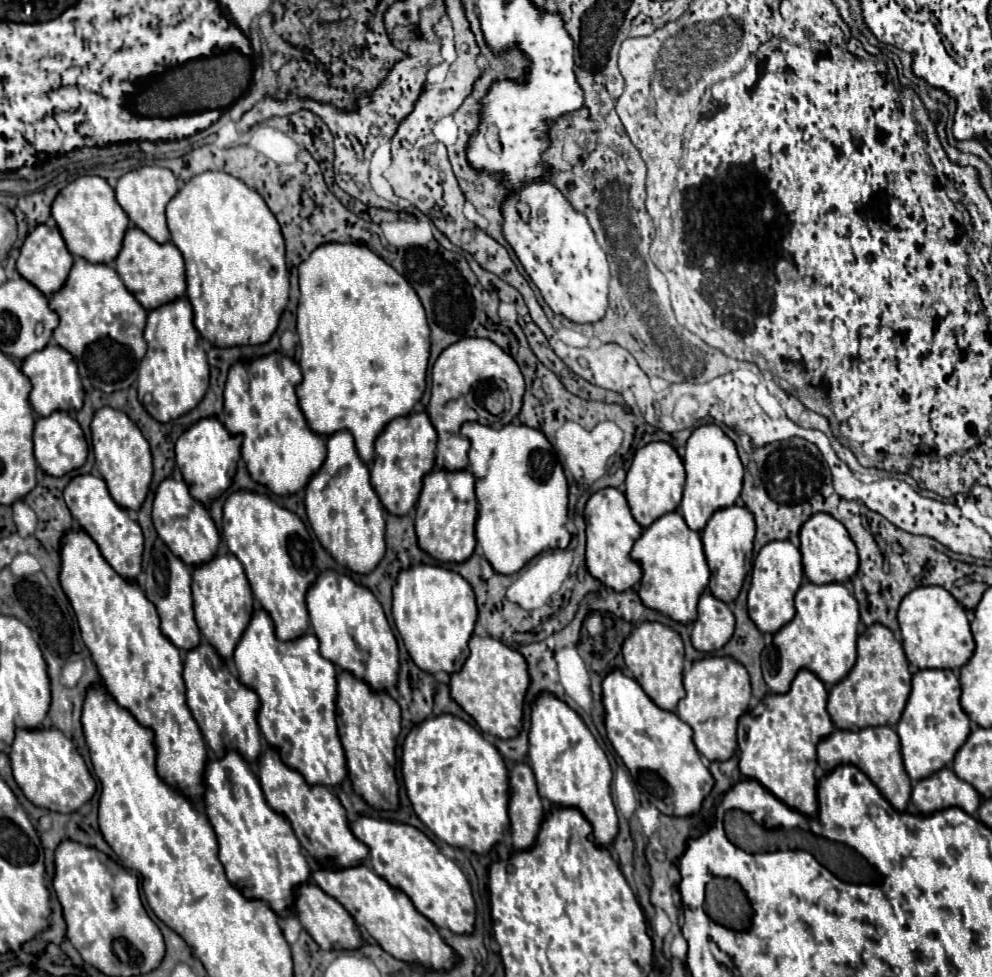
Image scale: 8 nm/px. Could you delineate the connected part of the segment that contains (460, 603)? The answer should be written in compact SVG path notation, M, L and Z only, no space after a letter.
M413 564L399 570L393 586L393 620L413 662L427 672L457 672L469 656L467 642L477 620L475 594L463 576L453 570Z

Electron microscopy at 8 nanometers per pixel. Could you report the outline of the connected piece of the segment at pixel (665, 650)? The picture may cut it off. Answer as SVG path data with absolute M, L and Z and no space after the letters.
M643 622L633 628L633 632L623 642L623 658L633 678L641 684L645 694L665 710L675 710L677 702L685 696L681 672L683 672L683 640L667 624Z

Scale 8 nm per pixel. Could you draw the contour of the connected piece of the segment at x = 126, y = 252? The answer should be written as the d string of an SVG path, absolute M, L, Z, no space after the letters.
M131 226L125 232L123 248L115 258L115 270L119 272L127 290L147 310L157 308L159 304L167 304L167 300L175 300L175 296L183 296L187 288L185 286L185 264L183 264L183 256L179 248L175 248L175 244L171 242L165 242L165 244L155 242L137 226Z

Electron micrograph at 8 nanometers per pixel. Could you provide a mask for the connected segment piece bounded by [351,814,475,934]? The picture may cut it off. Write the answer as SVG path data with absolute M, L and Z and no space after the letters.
M359 814L357 820L351 822L351 832L367 844L367 862L371 870L385 878L391 886L401 888L411 898L413 906L435 926L447 928L455 934L469 934L473 930L475 900L465 874L453 860L445 858L421 830L411 824Z

